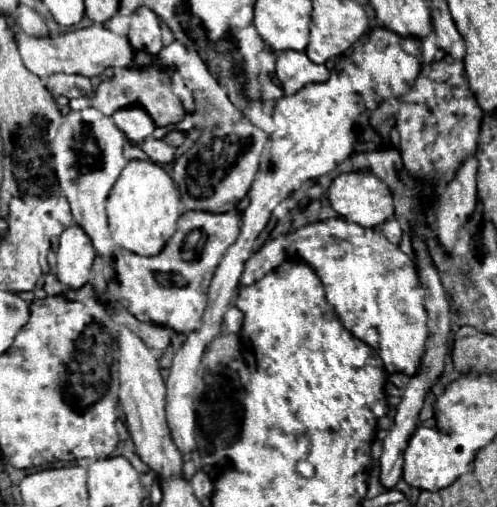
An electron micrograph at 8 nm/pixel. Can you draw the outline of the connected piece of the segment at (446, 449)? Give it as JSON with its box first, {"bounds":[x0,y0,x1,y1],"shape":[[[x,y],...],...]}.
{"bounds":[403,425,469,491],"shape":[[[421,425],[415,435],[411,437],[407,449],[405,449],[405,465],[403,465],[403,481],[409,487],[425,489],[425,491],[439,491],[447,485],[451,485],[459,475],[463,475],[469,467],[469,461],[461,453],[455,439],[443,431],[431,429],[427,425]]]}

